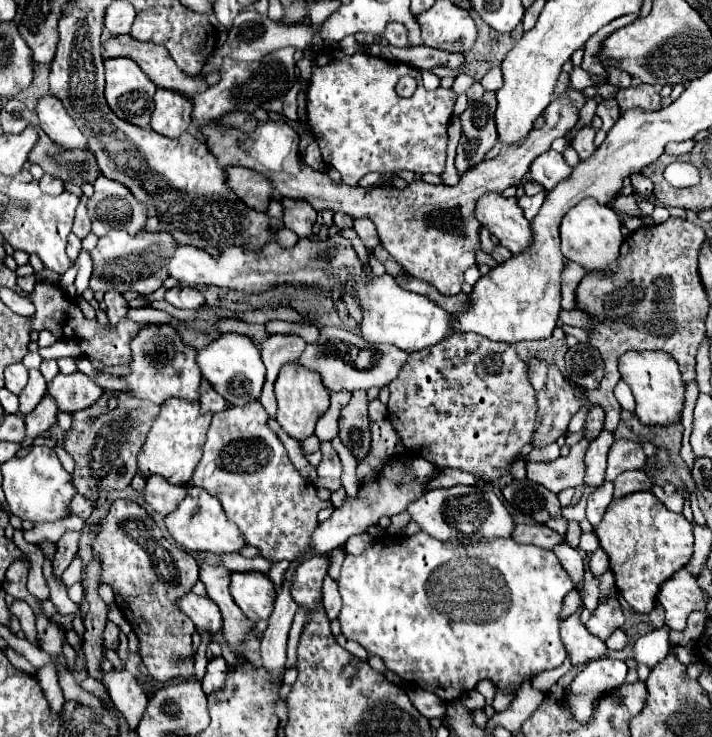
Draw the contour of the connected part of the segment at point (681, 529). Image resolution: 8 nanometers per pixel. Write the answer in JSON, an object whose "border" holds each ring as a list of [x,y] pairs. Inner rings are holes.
{"border":[[[633,492],[623,498],[615,498],[607,506],[595,534],[611,560],[615,586],[641,614],[649,614],[653,610],[659,586],[683,568],[693,554],[693,526],[683,514],[667,510],[653,492]]]}

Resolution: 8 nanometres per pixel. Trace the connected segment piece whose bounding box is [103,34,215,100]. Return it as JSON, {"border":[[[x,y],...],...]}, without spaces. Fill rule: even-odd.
{"border":[[[113,36],[113,38],[109,38],[105,44],[103,44],[103,58],[117,58],[117,56],[125,56],[125,58],[131,58],[131,60],[135,60],[137,64],[139,64],[139,68],[147,74],[147,78],[157,86],[157,88],[167,88],[167,90],[171,90],[171,92],[179,92],[179,94],[183,94],[183,96],[187,96],[189,100],[193,100],[199,92],[203,92],[203,90],[207,90],[207,82],[205,82],[205,76],[207,74],[211,74],[211,72],[215,72],[215,68],[203,68],[201,70],[201,74],[197,74],[197,76],[191,76],[191,74],[187,74],[187,72],[183,72],[183,70],[179,70],[179,66],[175,64],[175,60],[171,60],[171,56],[169,56],[169,52],[167,52],[167,48],[161,48],[159,44],[147,44],[147,42],[139,42],[139,40],[133,40],[131,36]]]}

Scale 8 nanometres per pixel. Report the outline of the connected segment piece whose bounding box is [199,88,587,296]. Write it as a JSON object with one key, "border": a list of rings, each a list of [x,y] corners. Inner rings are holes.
{"border":[[[567,88],[561,96],[557,96],[543,112],[545,124],[539,130],[531,130],[529,136],[525,140],[521,140],[515,146],[503,146],[499,156],[493,160],[487,160],[483,164],[477,164],[475,168],[471,168],[471,172],[461,176],[461,182],[457,186],[445,186],[445,184],[427,184],[427,182],[411,182],[405,188],[359,188],[359,186],[347,186],[341,182],[333,182],[325,172],[315,172],[311,170],[307,164],[303,164],[299,152],[297,152],[297,144],[299,144],[299,136],[289,128],[289,124],[284,121],[268,120],[259,122],[253,132],[241,132],[237,128],[223,128],[219,124],[219,120],[215,120],[215,124],[207,124],[207,128],[199,128],[201,132],[205,132],[205,144],[209,148],[211,154],[215,154],[217,162],[221,166],[245,166],[251,170],[257,170],[259,174],[267,176],[273,184],[275,190],[279,190],[281,196],[287,198],[301,198],[301,200],[309,200],[311,206],[315,210],[339,210],[345,212],[353,218],[363,218],[369,216],[379,232],[379,240],[385,246],[385,250],[413,276],[419,280],[425,280],[429,284],[433,284],[441,294],[445,296],[453,296],[461,292],[461,284],[463,284],[463,272],[475,264],[475,250],[479,248],[479,228],[481,224],[477,222],[477,218],[473,216],[475,210],[475,202],[479,200],[479,196],[487,194],[487,192],[503,192],[509,186],[519,186],[523,182],[523,176],[529,172],[531,162],[543,154],[545,150],[551,148],[551,142],[559,136],[565,136],[579,120],[579,110],[583,108],[587,96],[581,90],[573,90]]]}

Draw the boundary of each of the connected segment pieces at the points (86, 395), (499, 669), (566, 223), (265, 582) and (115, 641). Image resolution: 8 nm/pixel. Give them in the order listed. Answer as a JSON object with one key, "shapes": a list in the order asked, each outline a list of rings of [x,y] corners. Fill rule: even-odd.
{"shapes":[[[[75,372],[69,376],[57,374],[47,386],[47,390],[57,400],[59,410],[69,412],[69,414],[89,408],[103,394],[103,388],[93,384],[93,380],[81,372]]],[[[419,530],[417,534],[413,534],[409,538],[393,536],[393,538],[385,538],[381,542],[377,540],[361,556],[353,556],[353,554],[345,556],[343,566],[341,566],[341,578],[337,580],[337,584],[339,584],[339,594],[343,598],[343,608],[337,616],[337,620],[341,624],[341,634],[347,640],[359,642],[369,654],[379,656],[383,660],[383,664],[391,672],[401,676],[403,680],[413,682],[419,688],[427,688],[429,692],[435,692],[441,700],[445,700],[445,704],[451,704],[461,694],[473,690],[481,680],[491,680],[495,684],[495,688],[503,694],[507,694],[507,692],[517,694],[517,690],[521,688],[521,684],[525,680],[535,678],[539,672],[559,668],[567,656],[563,642],[559,638],[559,612],[563,606],[563,598],[567,596],[567,592],[571,592],[575,588],[575,584],[573,584],[571,576],[565,572],[565,568],[561,566],[559,558],[551,550],[543,550],[543,548],[529,546],[529,544],[517,544],[513,538],[497,538],[491,542],[461,546],[461,544],[451,544],[451,542],[439,542],[433,536],[429,536],[427,532]]],[[[591,198],[581,200],[577,206],[573,206],[561,222],[561,252],[567,260],[583,266],[585,272],[599,272],[603,276],[613,276],[619,264],[621,242],[623,234],[617,214],[609,206],[599,204]]],[[[233,572],[229,592],[243,614],[253,620],[267,620],[273,612],[275,586],[267,574],[261,572]]],[[[107,622],[103,636],[105,636],[105,648],[109,648],[109,650],[117,650],[119,648],[119,626]]]]}

